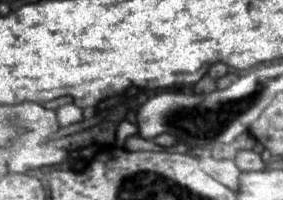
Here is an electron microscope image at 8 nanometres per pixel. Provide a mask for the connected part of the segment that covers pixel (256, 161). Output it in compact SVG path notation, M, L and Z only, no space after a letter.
M242 150L236 154L234 158L236 166L240 168L240 172L256 172L256 170L264 170L266 164L262 162L260 154L256 154L254 150Z

